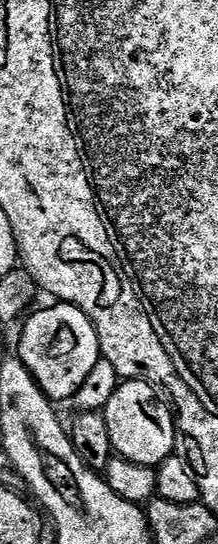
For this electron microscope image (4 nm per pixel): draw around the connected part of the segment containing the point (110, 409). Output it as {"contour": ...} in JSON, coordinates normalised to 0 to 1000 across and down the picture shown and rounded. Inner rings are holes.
{"contour":[[[583,699],[546,704],[468,754],[500,785],[505,809],[528,836],[578,840],[633,855],[725,860],[803,833],[812,796],[725,794],[725,732],[734,719],[716,702]]]}

